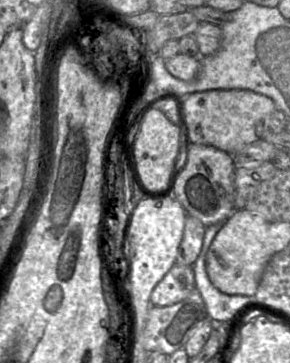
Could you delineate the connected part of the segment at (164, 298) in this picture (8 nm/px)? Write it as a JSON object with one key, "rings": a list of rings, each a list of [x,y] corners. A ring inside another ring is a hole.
{"rings":[[[175,263],[153,289],[150,295],[151,305],[158,307],[174,305],[187,298],[195,288],[192,266]]]}

